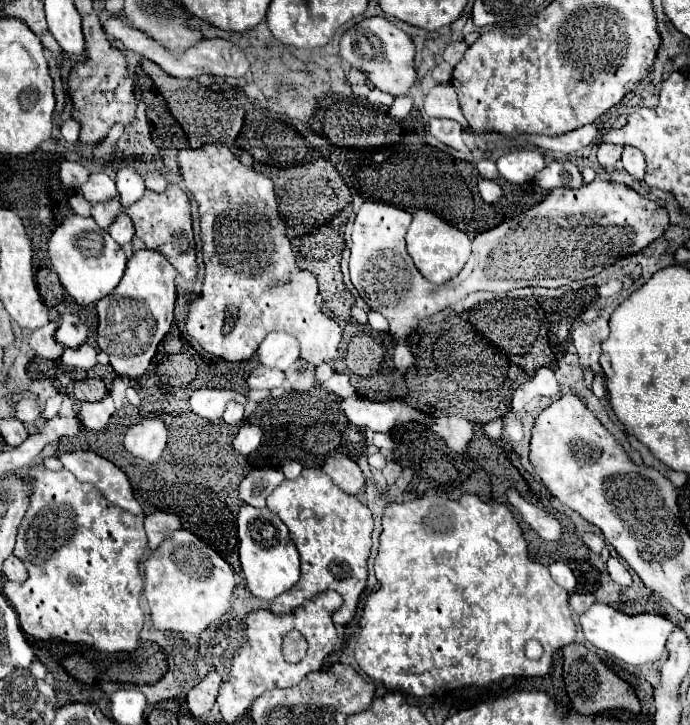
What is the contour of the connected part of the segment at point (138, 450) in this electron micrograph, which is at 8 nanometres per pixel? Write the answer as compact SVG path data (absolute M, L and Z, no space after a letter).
M134 424L124 434L124 448L134 456L152 454L152 450L162 450L162 446L166 446L164 424Z

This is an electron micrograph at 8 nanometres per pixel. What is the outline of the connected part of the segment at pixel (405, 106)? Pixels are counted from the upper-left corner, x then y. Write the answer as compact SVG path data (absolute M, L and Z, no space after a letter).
M400 96L390 104L390 114L394 118L404 118L410 114L410 110L412 110L412 98L410 96Z

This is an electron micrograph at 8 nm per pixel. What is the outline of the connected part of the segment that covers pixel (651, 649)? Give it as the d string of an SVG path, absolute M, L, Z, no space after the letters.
M594 604L588 612L580 616L580 624L586 632L590 632L590 644L632 666L660 660L660 656L666 652L666 638L670 634L670 620L664 616L650 612L630 616L606 604Z

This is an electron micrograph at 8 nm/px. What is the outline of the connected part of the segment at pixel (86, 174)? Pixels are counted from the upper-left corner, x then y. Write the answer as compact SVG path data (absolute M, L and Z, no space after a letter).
M62 162L60 164L60 180L70 188L80 188L86 178L90 178L90 170L78 162Z

